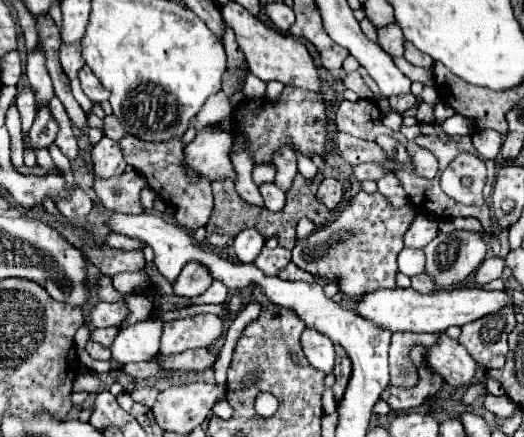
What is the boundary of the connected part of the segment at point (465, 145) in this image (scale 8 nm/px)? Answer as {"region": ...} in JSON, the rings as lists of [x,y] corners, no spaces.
{"region":[[[415,124],[409,128],[399,130],[407,140],[417,142],[419,146],[431,150],[439,160],[439,174],[447,168],[449,160],[453,160],[457,154],[468,152],[477,154],[471,139],[471,135],[465,136],[447,136],[439,124]]]}

